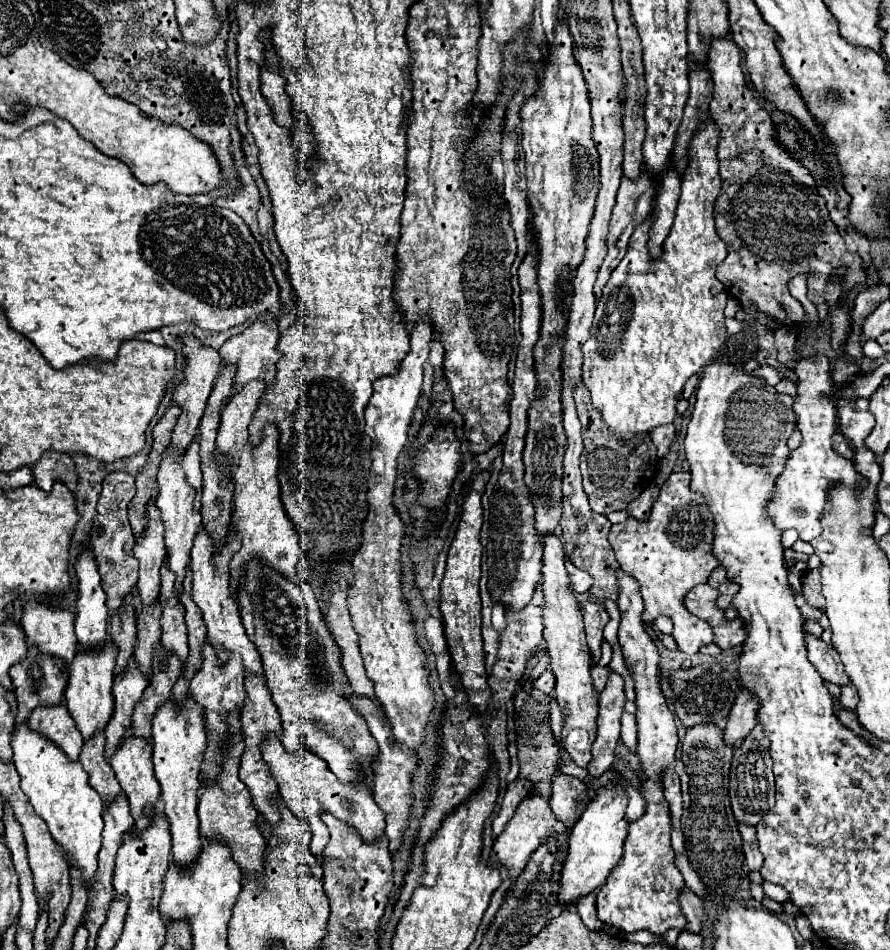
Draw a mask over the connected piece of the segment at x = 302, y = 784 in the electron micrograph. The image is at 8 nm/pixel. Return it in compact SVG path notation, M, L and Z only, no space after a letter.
M269 736L263 742L263 760L269 764L271 774L273 774L273 778L279 784L281 798L285 800L285 804L289 806L289 810L297 818L303 818L311 826L311 832L313 832L311 852L315 854L315 858L319 862L323 860L323 846L327 846L327 840L329 840L327 826L321 820L321 814L323 812L335 814L335 818L339 818L347 826L355 828L359 832L359 836L363 838L363 842L367 842L367 844L379 842L379 838L385 832L385 814L375 804L373 794L371 794L371 788L365 782L341 784L337 780L337 776L329 770L329 766L327 766L325 760L321 760L311 750L307 750L303 756L301 754L287 752L283 748L283 744L279 742L277 736Z

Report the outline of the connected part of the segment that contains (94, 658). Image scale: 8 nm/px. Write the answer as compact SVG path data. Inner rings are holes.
M105 642L99 650L81 650L69 664L69 684L65 688L67 710L73 716L83 740L95 736L95 732L103 732L105 724L109 724L115 708L113 698L113 678L115 678L115 658L117 648L111 642Z

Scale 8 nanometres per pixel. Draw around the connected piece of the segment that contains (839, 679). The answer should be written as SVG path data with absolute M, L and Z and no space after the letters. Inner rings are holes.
M811 634L805 636L805 642L807 642L809 660L817 668L817 672L823 676L823 680L833 682L837 686L849 684L849 676L843 670L843 664L839 660L839 654L835 652L833 646L827 646L821 638L815 638Z

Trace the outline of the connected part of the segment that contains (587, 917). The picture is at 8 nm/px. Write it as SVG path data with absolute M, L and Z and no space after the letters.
M587 894L577 902L577 912L589 930L601 930L603 924L595 916L595 894Z

